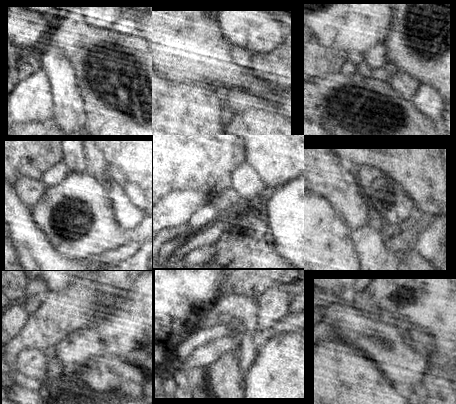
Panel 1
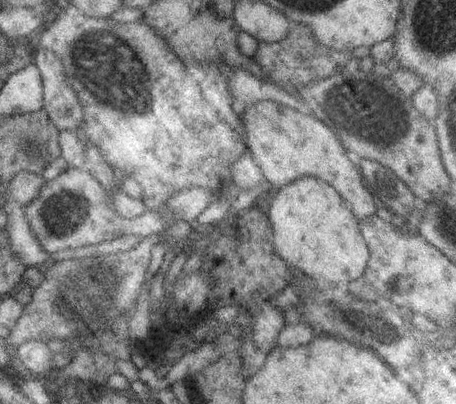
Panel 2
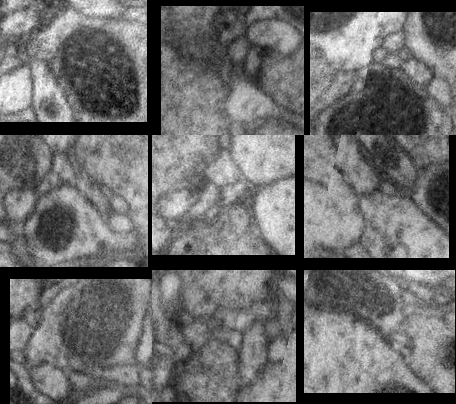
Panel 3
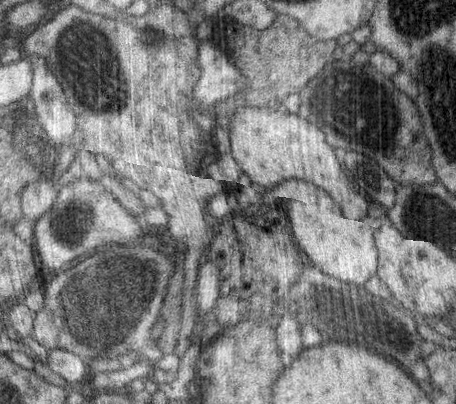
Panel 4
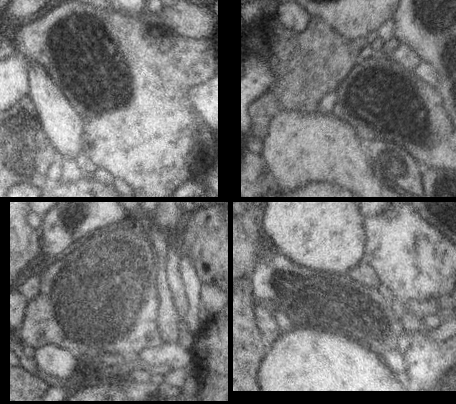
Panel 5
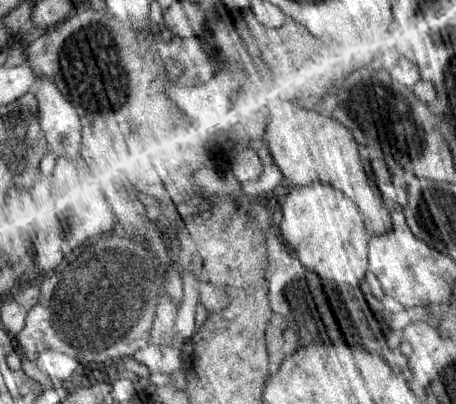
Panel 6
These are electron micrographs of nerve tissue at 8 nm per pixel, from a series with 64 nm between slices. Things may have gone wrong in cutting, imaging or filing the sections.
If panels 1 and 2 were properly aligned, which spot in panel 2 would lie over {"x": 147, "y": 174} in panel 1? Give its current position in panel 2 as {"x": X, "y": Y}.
{"x": 144, "y": 166}

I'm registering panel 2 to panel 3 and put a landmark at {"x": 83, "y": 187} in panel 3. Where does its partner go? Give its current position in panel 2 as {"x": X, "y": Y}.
{"x": 95, "y": 174}

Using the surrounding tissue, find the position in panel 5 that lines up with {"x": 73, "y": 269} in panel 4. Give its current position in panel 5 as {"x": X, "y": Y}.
{"x": 73, "y": 255}

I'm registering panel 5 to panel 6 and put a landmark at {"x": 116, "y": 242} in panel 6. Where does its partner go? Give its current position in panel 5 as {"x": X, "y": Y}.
{"x": 117, "y": 229}

